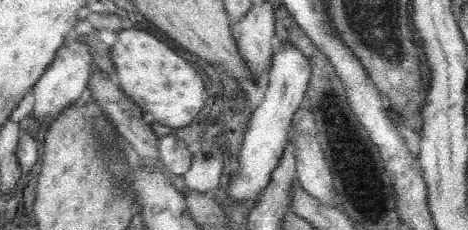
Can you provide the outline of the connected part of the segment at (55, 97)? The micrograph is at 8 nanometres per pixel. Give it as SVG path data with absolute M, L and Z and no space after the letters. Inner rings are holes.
M74 35L68 37L65 43L55 51L53 61L47 65L47 69L32 87L31 116L39 123L43 122L46 125L52 123L59 111L71 106L79 98L80 94L88 88L90 75L94 72L87 43L77 39Z

